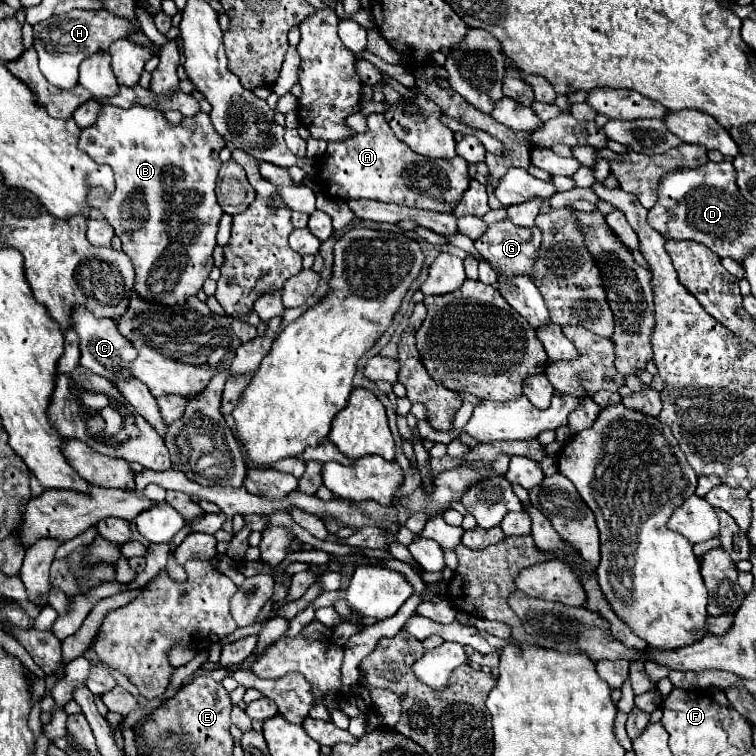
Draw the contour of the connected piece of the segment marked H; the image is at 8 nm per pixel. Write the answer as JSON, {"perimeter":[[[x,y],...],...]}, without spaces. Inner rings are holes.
{"perimeter":[[[69,11],[61,15],[53,15],[47,21],[37,23],[35,27],[35,43],[33,47],[37,49],[39,55],[39,67],[45,79],[59,87],[59,89],[73,89],[79,79],[79,63],[97,53],[97,51],[107,51],[109,45],[117,39],[123,39],[131,33],[139,33],[139,27],[133,27],[129,19],[121,19],[109,11]]]}

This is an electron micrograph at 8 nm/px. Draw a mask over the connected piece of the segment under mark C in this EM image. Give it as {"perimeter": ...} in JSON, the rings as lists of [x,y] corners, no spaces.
{"perimeter":[[[75,307],[73,329],[79,333],[79,339],[81,339],[81,365],[83,367],[111,379],[113,383],[121,383],[123,379],[133,379],[129,371],[129,363],[133,363],[133,359],[137,357],[137,349],[133,347],[133,343],[127,343],[127,339],[117,331],[117,323],[113,319],[97,319],[85,307]]]}

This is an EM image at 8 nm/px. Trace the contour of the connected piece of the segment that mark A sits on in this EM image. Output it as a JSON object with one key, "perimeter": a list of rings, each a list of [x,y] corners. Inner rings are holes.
{"perimeter":[[[383,115],[367,117],[369,131],[351,139],[329,143],[319,165],[319,183],[325,195],[333,199],[373,199],[425,211],[451,213],[469,187],[467,161],[421,157],[401,143]]]}

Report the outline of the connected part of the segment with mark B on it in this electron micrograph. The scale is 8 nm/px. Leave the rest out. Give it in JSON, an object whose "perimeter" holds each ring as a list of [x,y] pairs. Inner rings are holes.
{"perimeter":[[[103,105],[95,125],[81,131],[79,149],[95,163],[109,165],[115,173],[113,195],[97,197],[97,191],[93,191],[89,193],[89,205],[105,215],[109,225],[115,229],[115,235],[121,239],[123,251],[131,257],[137,273],[135,293],[141,299],[169,307],[183,305],[187,297],[201,291],[205,279],[209,277],[213,269],[213,249],[217,247],[215,235],[223,215],[215,197],[215,179],[221,167],[219,151],[223,147],[225,139],[213,131],[207,113],[183,117],[181,125],[173,125],[161,111],[141,105],[133,105],[131,109]]]}

